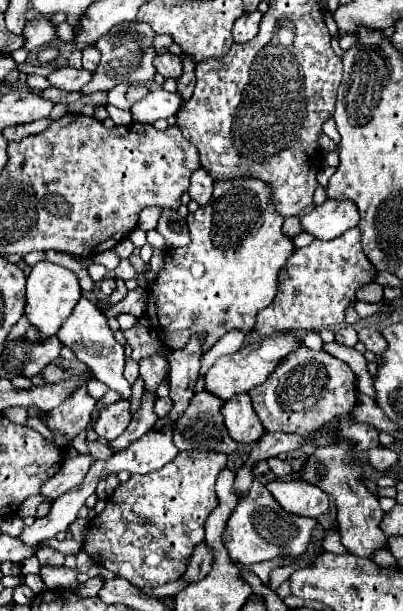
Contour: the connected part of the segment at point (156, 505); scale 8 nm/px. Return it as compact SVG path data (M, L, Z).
M178 453L170 465L148 473L148 475L132 475L126 483L120 483L112 497L106 501L106 509L90 519L88 533L84 537L82 549L90 555L90 559L118 577L128 579L138 589L166 585L168 581L176 581L188 567L190 555L194 547L204 539L204 523L212 509L218 505L218 497L214 491L214 483L218 473L226 467L226 453Z

